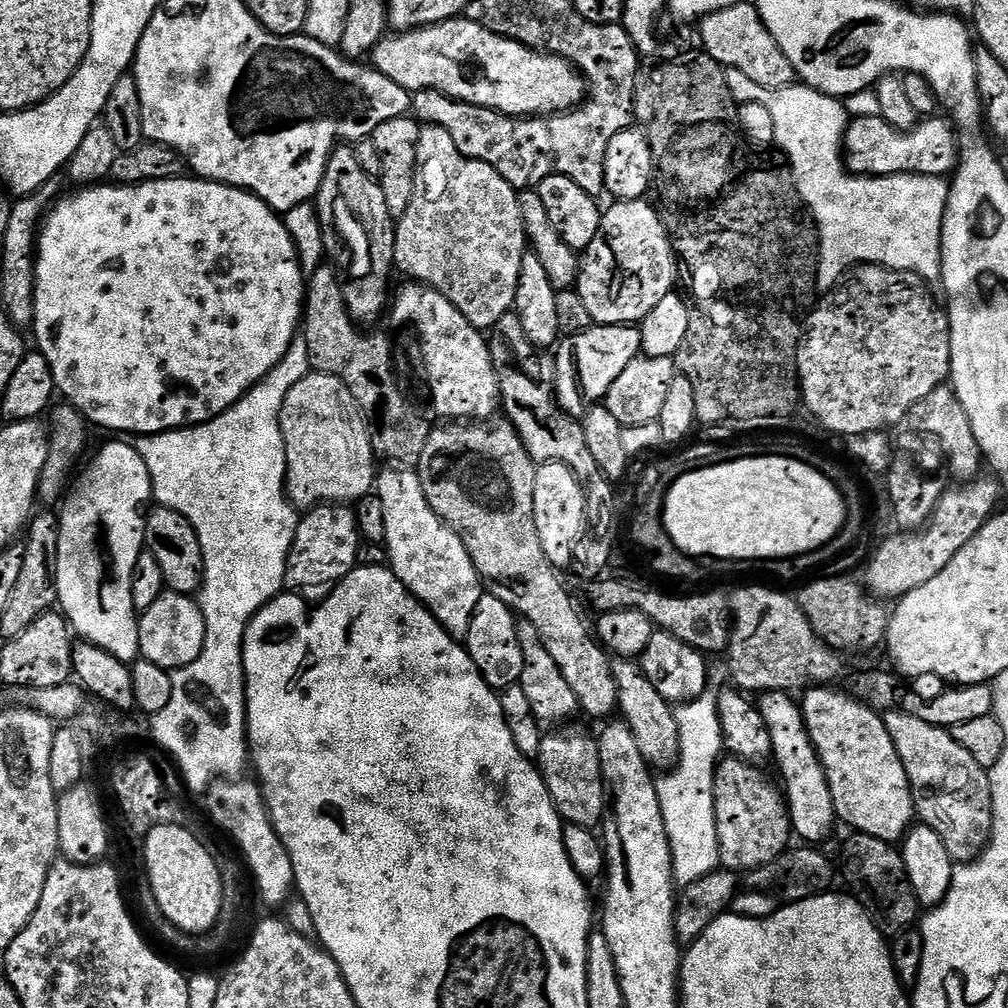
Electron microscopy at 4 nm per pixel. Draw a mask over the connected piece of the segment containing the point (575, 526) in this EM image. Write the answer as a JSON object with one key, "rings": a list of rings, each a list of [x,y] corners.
{"rings":[[[541,464],[536,469],[534,478],[534,522],[538,526],[538,538],[542,538],[542,550],[546,550],[546,558],[558,570],[573,563],[576,547],[586,535],[586,502],[584,501],[584,487],[578,478],[564,464]]]}

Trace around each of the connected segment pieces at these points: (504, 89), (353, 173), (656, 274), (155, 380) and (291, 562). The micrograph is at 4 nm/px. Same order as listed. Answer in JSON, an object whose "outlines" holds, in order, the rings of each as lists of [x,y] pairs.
{"outlines":[[[[467,18],[443,20],[425,28],[409,28],[406,32],[385,36],[376,47],[374,66],[386,74],[390,82],[398,82],[398,86],[407,92],[415,94],[433,88],[462,104],[493,108],[501,116],[546,117],[557,112],[571,112],[586,99],[586,81],[569,60],[551,56],[548,52],[537,52],[535,48],[527,48],[517,40],[507,40]]],[[[337,146],[332,149],[332,157],[324,171],[320,188],[316,191],[316,214],[320,217],[322,234],[324,235],[324,251],[327,259],[334,265],[340,278],[342,298],[346,302],[346,310],[355,324],[361,329],[372,330],[377,327],[380,319],[385,319],[386,309],[390,304],[388,283],[394,276],[394,238],[396,226],[392,211],[386,206],[386,194],[380,189],[379,179],[366,174],[359,166],[355,147]]],[[[647,199],[643,200],[622,200],[613,203],[612,209],[605,211],[600,217],[600,225],[598,226],[598,234],[594,234],[594,242],[590,242],[590,246],[585,248],[580,256],[580,277],[576,280],[575,292],[582,298],[582,303],[586,305],[586,310],[590,310],[590,318],[596,324],[631,324],[639,325],[650,314],[650,310],[654,310],[654,306],[658,306],[658,302],[662,302],[662,298],[666,298],[666,294],[673,291],[676,280],[676,272],[678,276],[678,261],[672,246],[672,238],[665,226],[663,220],[660,219],[659,211],[655,207],[648,205]]],[[[181,178],[179,180],[151,180],[145,184],[117,184],[115,182],[101,182],[95,186],[85,187],[77,196],[69,200],[60,198],[55,201],[54,207],[45,215],[42,227],[38,232],[36,245],[36,263],[34,265],[34,318],[31,331],[36,332],[35,347],[50,362],[50,374],[54,374],[57,393],[72,407],[77,408],[84,415],[89,425],[100,428],[109,428],[112,434],[124,434],[120,432],[132,432],[136,436],[156,436],[159,432],[171,432],[177,428],[191,428],[194,424],[204,424],[207,420],[213,420],[215,416],[221,416],[230,406],[234,406],[248,393],[256,383],[268,376],[278,362],[290,350],[290,346],[298,339],[298,333],[302,328],[304,318],[304,301],[306,299],[306,273],[300,266],[300,255],[296,253],[296,244],[292,241],[292,235],[288,233],[288,227],[283,219],[272,207],[256,197],[252,192],[246,192],[242,188],[232,188],[229,184],[213,184],[210,180],[199,178]]],[[[317,504],[300,516],[300,525],[296,527],[292,549],[286,562],[284,587],[288,590],[304,590],[300,588],[320,588],[323,584],[335,586],[344,577],[352,573],[358,564],[358,550],[362,547],[360,527],[356,521],[355,511],[344,504]]]]}

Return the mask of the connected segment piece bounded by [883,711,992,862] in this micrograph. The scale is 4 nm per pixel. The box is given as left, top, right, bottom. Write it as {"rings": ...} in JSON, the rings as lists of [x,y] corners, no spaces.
{"rings":[[[886,712],[883,718],[890,742],[894,742],[894,750],[898,750],[906,770],[919,823],[942,838],[942,846],[946,846],[953,862],[976,859],[992,833],[992,787],[988,772],[954,742],[949,729],[930,726],[930,722],[905,712]]]}

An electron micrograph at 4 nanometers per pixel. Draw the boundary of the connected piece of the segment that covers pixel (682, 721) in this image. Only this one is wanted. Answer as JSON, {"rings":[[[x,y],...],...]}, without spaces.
{"rings":[[[705,694],[689,704],[679,705],[675,709],[680,735],[680,761],[676,767],[665,771],[664,777],[656,780],[658,802],[662,806],[662,818],[666,822],[666,834],[672,847],[672,875],[677,885],[683,886],[698,882],[698,878],[709,876],[721,867],[720,847],[718,846],[718,830],[714,818],[714,778],[716,768],[725,755],[724,734],[720,725],[720,715],[716,705],[716,696]]]}

